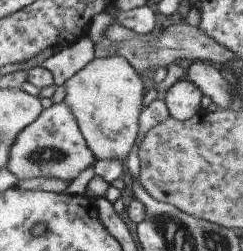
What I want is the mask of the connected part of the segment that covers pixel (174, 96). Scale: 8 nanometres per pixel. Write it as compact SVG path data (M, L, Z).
M178 80L165 95L165 103L173 118L187 121L202 112L204 93L194 82Z

